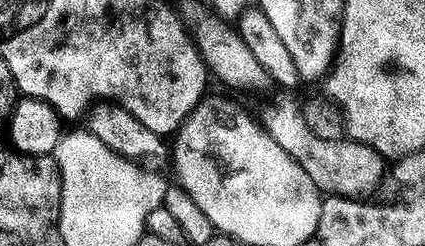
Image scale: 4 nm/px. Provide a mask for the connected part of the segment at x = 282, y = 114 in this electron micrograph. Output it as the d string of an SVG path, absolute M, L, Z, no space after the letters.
M289 98L283 99L281 106L263 119L263 126L267 134L273 136L277 144L289 152L291 158L297 160L320 193L359 200L370 197L370 193L378 185L380 187L386 177L386 159L375 149L348 138L337 141L321 140L309 131L298 103L293 103Z

